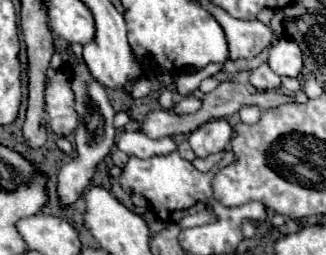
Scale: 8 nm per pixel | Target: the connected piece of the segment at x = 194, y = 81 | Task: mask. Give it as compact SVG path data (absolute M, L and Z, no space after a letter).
M211 63L211 68L205 67L196 71L196 73L180 75L175 82L177 92L183 96L194 93L194 91L199 88L202 80L215 75L221 71L223 67L223 64Z

